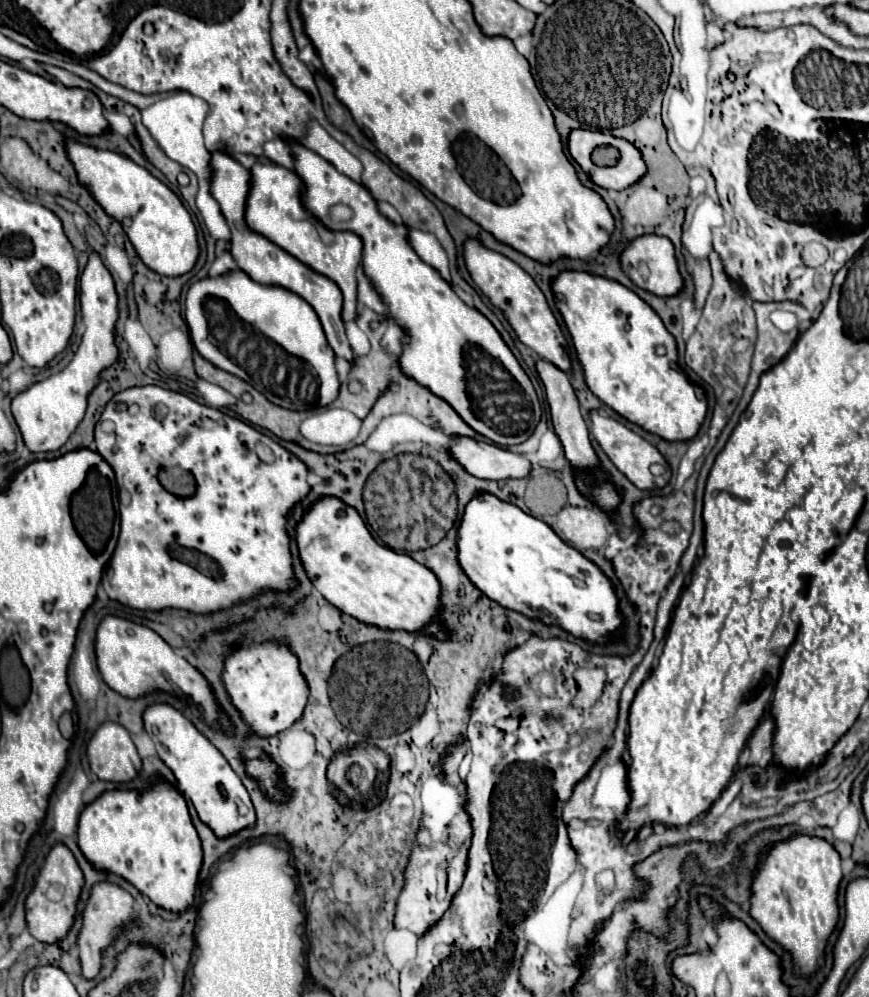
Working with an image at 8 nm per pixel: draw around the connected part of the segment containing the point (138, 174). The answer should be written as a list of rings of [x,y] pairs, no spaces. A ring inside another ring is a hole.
[[[65,138],[65,152],[77,170],[79,184],[89,190],[95,202],[117,222],[121,222],[139,258],[161,276],[181,276],[189,272],[199,256],[197,230],[181,200],[143,166],[131,158],[87,146],[75,138]]]

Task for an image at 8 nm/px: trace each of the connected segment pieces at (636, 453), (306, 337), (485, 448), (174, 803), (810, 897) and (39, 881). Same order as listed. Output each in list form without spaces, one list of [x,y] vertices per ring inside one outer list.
[[[597,410],[589,412],[589,422],[591,422],[591,434],[593,438],[599,442],[599,446],[603,448],[603,452],[609,456],[609,460],[641,490],[649,490],[649,488],[663,488],[669,482],[669,472],[665,472],[663,476],[653,476],[649,472],[651,464],[661,464],[669,470],[667,460],[661,456],[661,452],[651,446],[647,440],[643,440],[639,434],[635,434],[633,430],[629,430],[627,426],[623,426],[621,422],[601,416]]]
[[[231,270],[231,272],[221,274],[221,276],[207,276],[203,280],[193,282],[187,290],[187,296],[185,296],[185,322],[189,326],[189,334],[191,334],[195,350],[205,360],[209,360],[217,368],[221,368],[221,370],[225,370],[225,372],[229,372],[229,374],[233,374],[241,380],[245,380],[255,390],[259,390],[269,402],[273,402],[281,408],[287,408],[287,410],[319,410],[319,408],[329,406],[335,400],[335,396],[339,394],[339,378],[337,378],[335,362],[333,362],[335,354],[331,352],[331,346],[327,344],[327,340],[323,340],[323,328],[319,328],[319,318],[315,316],[315,310],[301,296],[295,296],[295,292],[287,292],[287,288],[259,284],[259,282],[251,280],[243,270]]]
[[[449,436],[449,456],[459,462],[471,476],[487,480],[503,478],[525,478],[531,464],[505,448],[473,440],[469,436]]]
[[[157,778],[147,790],[107,790],[85,806],[77,832],[79,848],[99,870],[123,876],[157,906],[181,912],[191,906],[203,860],[201,840],[179,788]]]
[[[793,836],[787,842],[775,844],[773,850],[767,852],[759,864],[759,870],[753,882],[749,914],[773,942],[777,942],[785,952],[791,954],[793,970],[799,976],[813,974],[817,960],[825,956],[827,940],[839,922],[837,894],[839,894],[841,880],[843,880],[841,858],[835,852],[835,848],[829,842],[821,838],[811,838],[811,836]]]
[[[57,842],[49,850],[47,858],[43,860],[35,876],[35,888],[25,898],[25,920],[31,936],[37,938],[39,942],[61,940],[73,926],[73,914],[81,888],[83,888],[83,872],[77,866],[77,860],[73,858],[71,850],[65,844]]]

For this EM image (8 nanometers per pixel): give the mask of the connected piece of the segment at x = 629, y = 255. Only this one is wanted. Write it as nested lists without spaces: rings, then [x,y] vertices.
[[[645,234],[645,236],[633,238],[627,244],[627,248],[621,252],[619,262],[621,262],[621,266],[625,266],[627,262],[631,264],[631,270],[627,270],[627,276],[631,278],[633,284],[637,284],[639,288],[649,290],[657,296],[675,296],[675,292],[679,292],[683,286],[681,274],[677,268],[677,260],[675,260],[675,248],[673,248],[671,240],[667,240],[665,236]]]

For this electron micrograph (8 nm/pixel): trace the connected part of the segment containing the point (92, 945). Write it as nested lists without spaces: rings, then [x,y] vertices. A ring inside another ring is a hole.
[[[107,880],[93,884],[91,896],[89,896],[87,906],[83,910],[83,926],[77,934],[77,944],[81,950],[81,968],[83,968],[85,978],[93,978],[99,974],[101,952],[105,950],[105,946],[109,946],[109,942],[115,940],[121,926],[133,918],[131,904],[133,904],[133,896],[129,892],[125,892],[123,888],[119,888],[117,884],[111,884]]]

